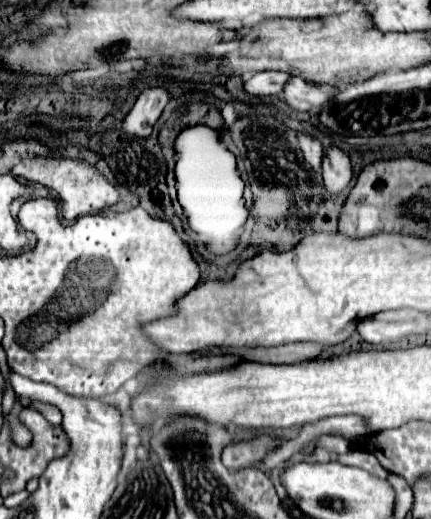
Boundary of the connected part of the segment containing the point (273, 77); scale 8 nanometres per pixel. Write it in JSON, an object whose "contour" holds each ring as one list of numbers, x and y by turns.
{"contour":[[262,71,262,73,252,75,250,79,244,79,242,89,254,97,276,95,278,91,282,91,282,87,288,79,290,79,290,75,280,73,280,71]]}

